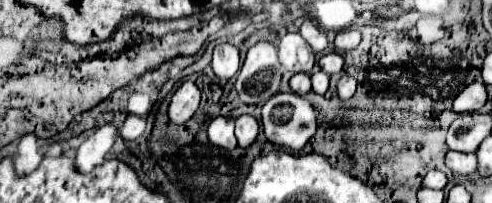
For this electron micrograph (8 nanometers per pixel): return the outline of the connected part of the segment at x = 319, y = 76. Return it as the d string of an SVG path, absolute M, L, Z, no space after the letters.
M321 70L315 72L315 74L311 74L311 84L313 84L313 92L325 94L327 88L329 88L329 74L325 74Z

